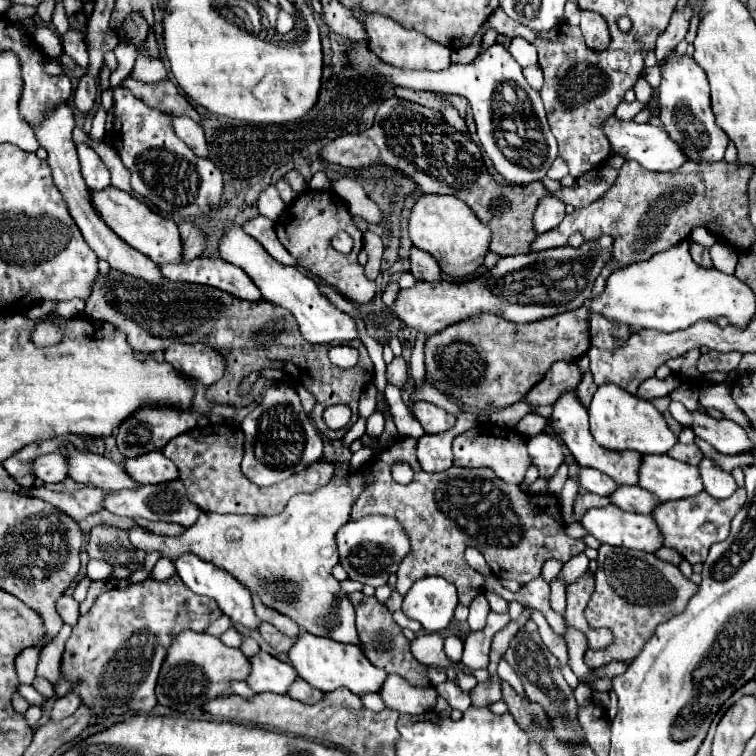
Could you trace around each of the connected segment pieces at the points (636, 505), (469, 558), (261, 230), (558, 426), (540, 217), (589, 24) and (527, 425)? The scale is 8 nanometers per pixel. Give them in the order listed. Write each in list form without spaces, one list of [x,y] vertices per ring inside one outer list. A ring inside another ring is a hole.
[[[620,486],[608,498],[614,506],[618,506],[626,512],[640,512],[640,514],[650,514],[654,510],[654,506],[660,504],[660,500],[654,494],[646,492],[640,486]]]
[[[468,548],[468,550],[466,550],[466,562],[468,562],[476,572],[480,572],[482,576],[488,576],[488,574],[490,574],[490,568],[488,568],[484,556],[482,556],[476,548]]]
[[[256,216],[248,222],[244,222],[244,232],[250,234],[252,238],[256,238],[270,256],[274,256],[276,260],[280,260],[282,264],[288,264],[288,266],[294,266],[296,260],[288,254],[288,250],[280,244],[276,232],[274,232],[274,222],[266,216]]]
[[[576,388],[566,390],[552,404],[550,428],[552,428],[552,434],[566,444],[566,448],[570,450],[570,454],[574,456],[574,460],[580,466],[590,466],[590,468],[600,470],[600,472],[612,476],[612,480],[616,480],[616,484],[638,484],[638,466],[640,466],[642,456],[638,452],[608,452],[608,448],[600,448],[592,440],[592,434],[588,428],[588,408],[580,402]]]
[[[548,192],[540,200],[540,204],[534,212],[534,228],[536,228],[538,234],[548,232],[548,230],[556,228],[562,222],[564,216],[566,216],[566,204],[560,198],[556,198],[554,194]]]
[[[582,10],[580,12],[582,20],[580,20],[580,30],[582,34],[586,36],[586,44],[592,48],[592,50],[606,50],[608,44],[610,44],[610,34],[608,34],[608,26],[606,26],[606,20],[596,14],[596,12],[588,12],[588,10]]]
[[[528,414],[528,416],[524,416],[524,418],[516,424],[514,430],[516,430],[520,436],[524,436],[524,440],[530,440],[530,438],[538,436],[546,426],[548,426],[548,420],[546,420],[546,418],[536,416],[536,414]]]

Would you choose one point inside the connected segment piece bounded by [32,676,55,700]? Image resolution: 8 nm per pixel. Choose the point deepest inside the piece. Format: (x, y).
(43, 686)

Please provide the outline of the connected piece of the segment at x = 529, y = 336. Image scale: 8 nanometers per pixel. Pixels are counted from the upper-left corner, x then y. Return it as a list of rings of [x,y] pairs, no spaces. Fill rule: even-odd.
[[[584,306],[532,324],[512,324],[500,316],[480,314],[426,338],[426,380],[466,408],[502,410],[522,400],[554,362],[576,362],[588,348],[588,312]]]

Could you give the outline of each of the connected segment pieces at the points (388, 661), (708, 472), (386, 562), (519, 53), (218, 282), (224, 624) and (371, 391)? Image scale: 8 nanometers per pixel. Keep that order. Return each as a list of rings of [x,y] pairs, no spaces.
[[[374,596],[364,598],[356,606],[356,628],[358,628],[360,642],[364,646],[364,654],[376,668],[386,670],[388,674],[398,674],[398,676],[406,678],[412,686],[426,686],[426,684],[430,684],[426,674],[424,674],[422,664],[410,652],[410,640],[402,634],[402,628],[394,622],[392,612],[384,604],[380,604]]]
[[[704,458],[698,464],[698,472],[700,472],[700,478],[702,478],[704,490],[714,498],[728,498],[738,488],[732,474],[722,472],[710,458]]]
[[[366,516],[362,520],[348,522],[336,534],[336,542],[340,564],[346,570],[348,578],[362,584],[370,584],[374,588],[384,586],[388,582],[388,576],[396,572],[400,560],[410,550],[410,542],[404,528],[394,518],[388,516]]]
[[[522,36],[512,38],[512,42],[510,42],[510,54],[516,58],[516,62],[522,68],[524,66],[530,66],[530,64],[538,64],[536,46],[532,42],[528,42],[526,38],[522,38]]]
[[[198,256],[192,262],[182,264],[160,264],[160,270],[168,280],[172,282],[196,282],[220,288],[232,296],[244,298],[244,300],[260,300],[262,294],[254,286],[254,282],[248,278],[248,274],[228,264],[220,258],[206,258]]]
[[[220,616],[216,622],[212,622],[212,626],[208,626],[208,632],[214,636],[222,636],[230,626],[232,626],[232,622],[228,622],[226,616]]]
[[[370,384],[360,398],[360,416],[370,418],[374,414],[374,406],[376,406],[376,386]]]

